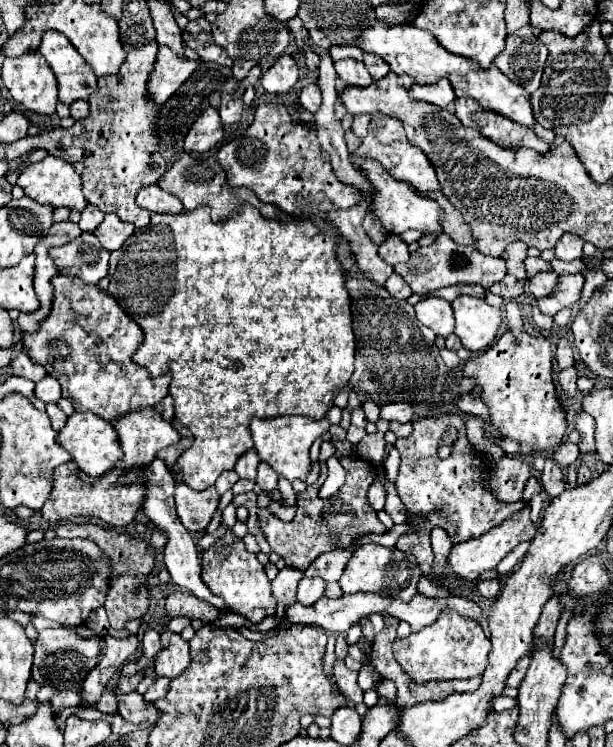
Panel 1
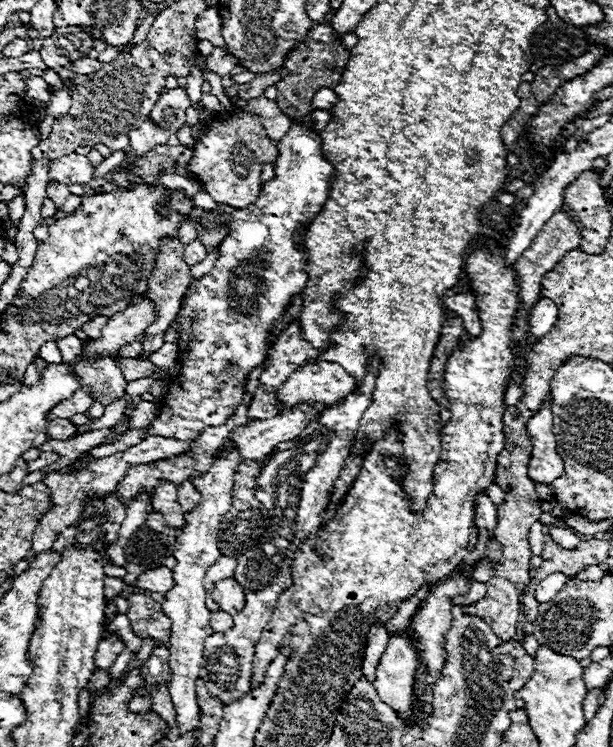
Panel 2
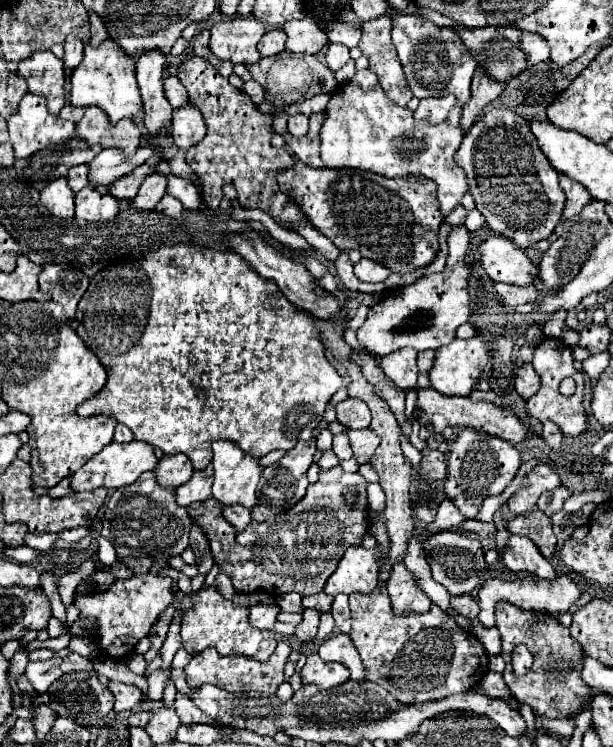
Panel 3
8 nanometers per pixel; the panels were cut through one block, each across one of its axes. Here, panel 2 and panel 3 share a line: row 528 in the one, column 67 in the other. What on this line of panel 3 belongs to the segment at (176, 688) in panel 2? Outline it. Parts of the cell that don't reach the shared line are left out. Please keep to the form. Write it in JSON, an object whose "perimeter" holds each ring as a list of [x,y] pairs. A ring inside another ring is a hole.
{"perimeter":[[[56,178],[40,192],[40,202],[56,218],[74,218],[74,192],[66,178]]]}

